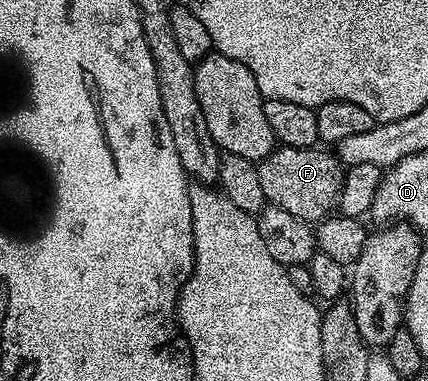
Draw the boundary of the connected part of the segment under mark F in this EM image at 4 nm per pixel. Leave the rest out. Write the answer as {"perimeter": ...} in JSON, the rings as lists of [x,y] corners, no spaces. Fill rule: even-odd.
{"perimeter":[[[281,145],[256,162],[259,183],[268,204],[283,207],[299,219],[320,223],[338,208],[341,200],[343,166],[332,152],[324,153],[321,147],[296,149]]]}

